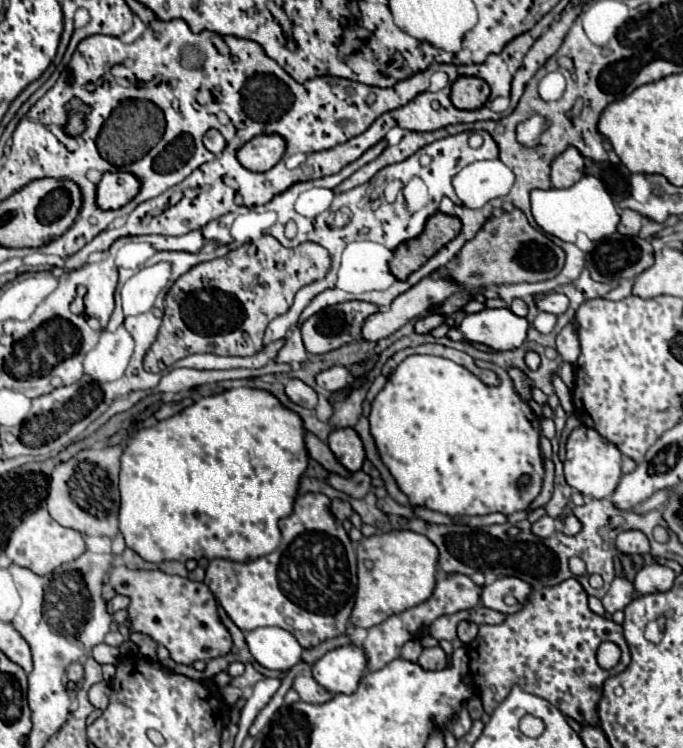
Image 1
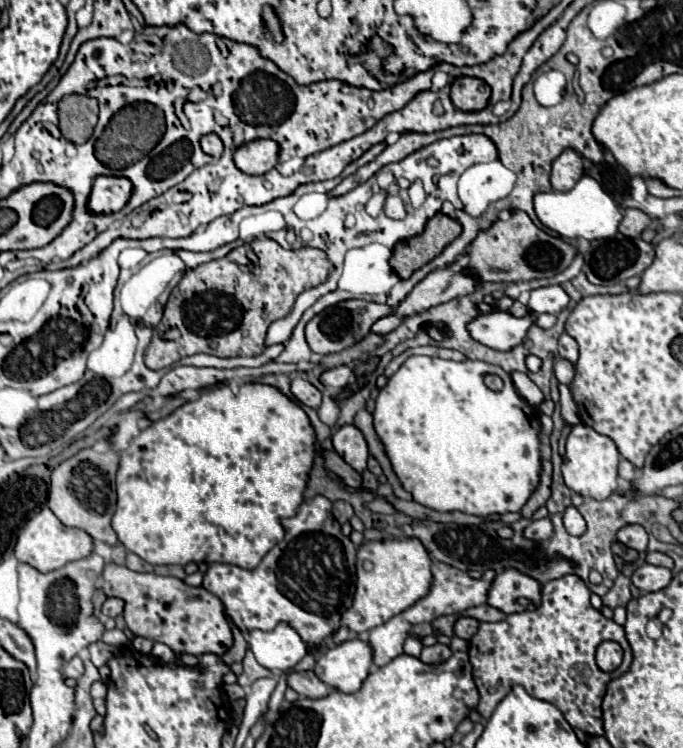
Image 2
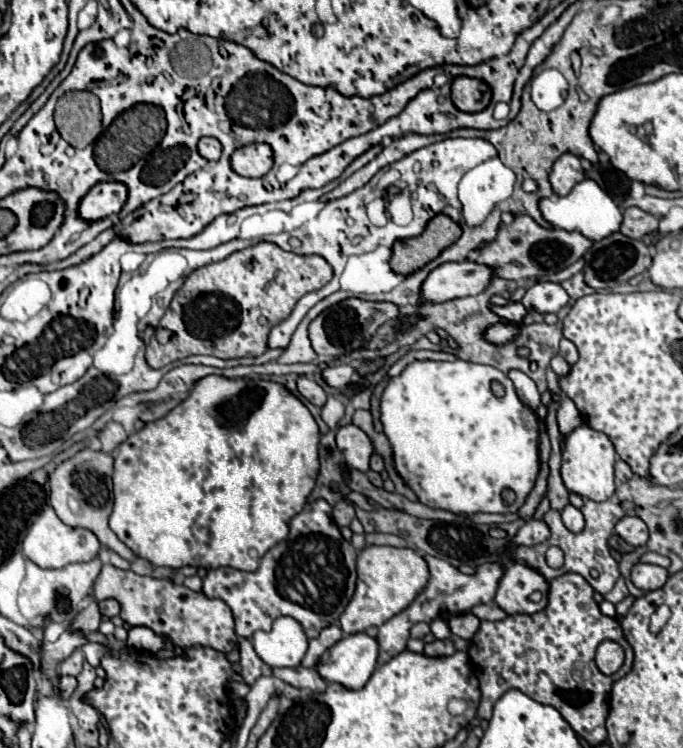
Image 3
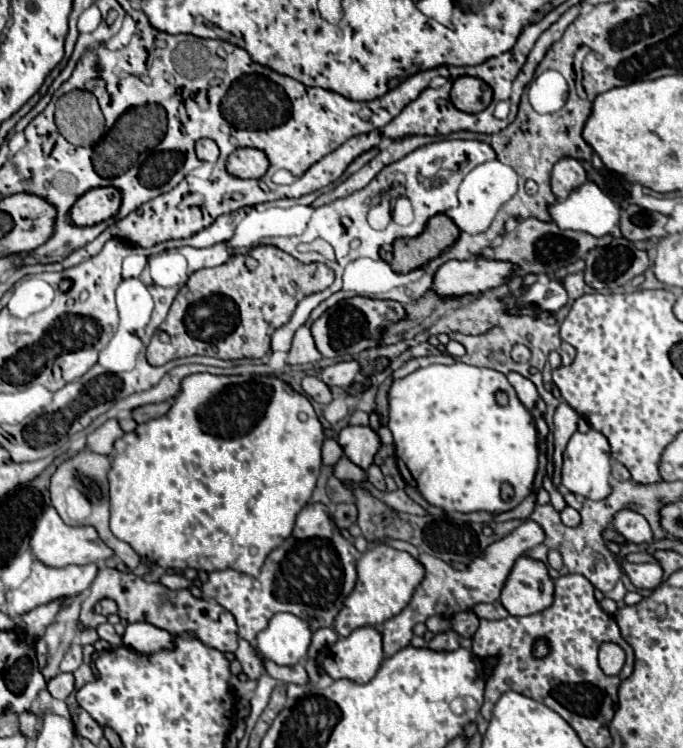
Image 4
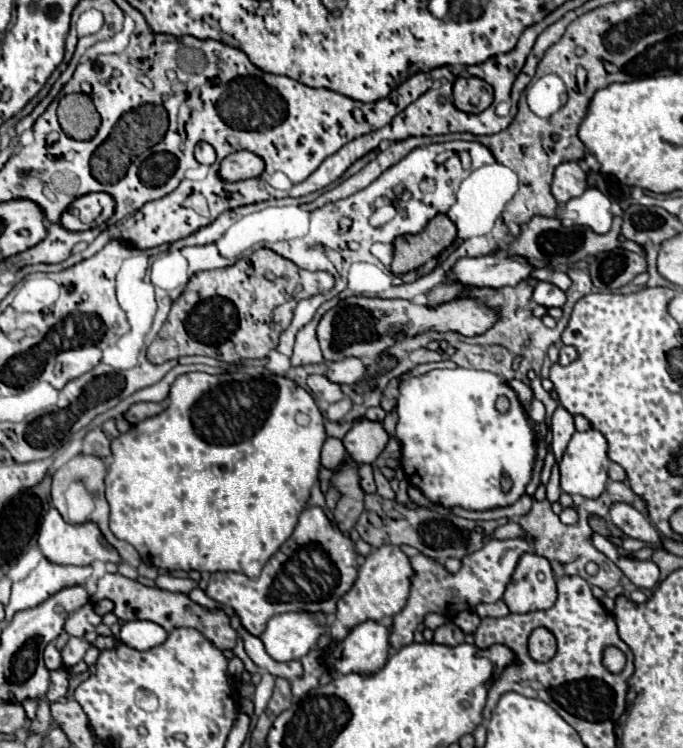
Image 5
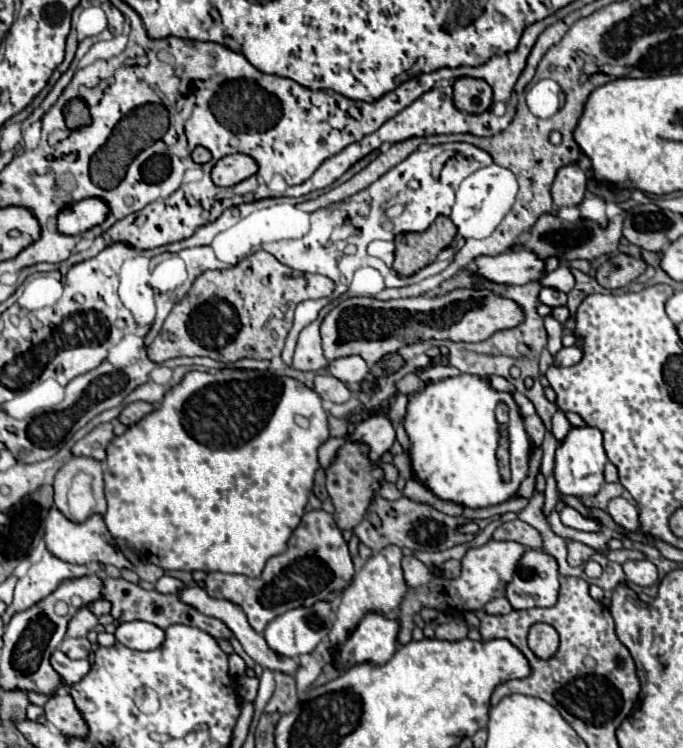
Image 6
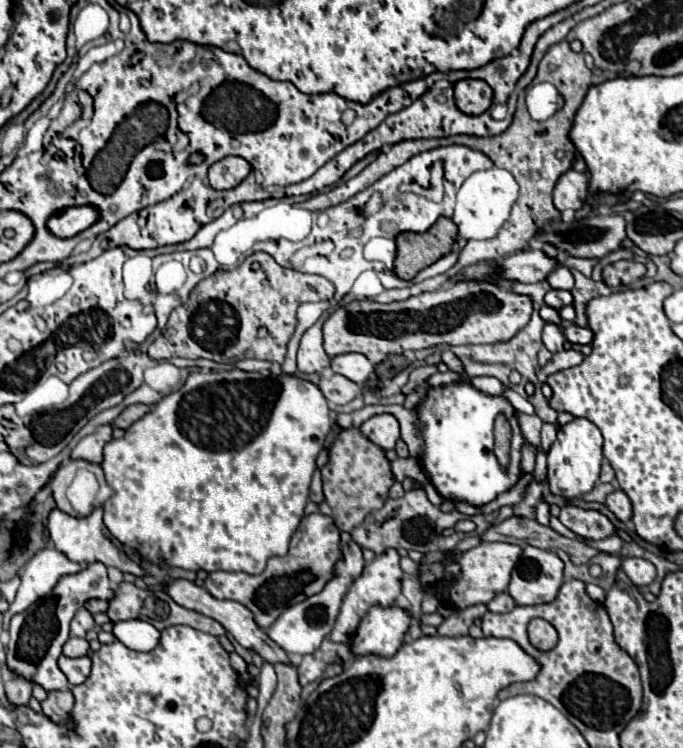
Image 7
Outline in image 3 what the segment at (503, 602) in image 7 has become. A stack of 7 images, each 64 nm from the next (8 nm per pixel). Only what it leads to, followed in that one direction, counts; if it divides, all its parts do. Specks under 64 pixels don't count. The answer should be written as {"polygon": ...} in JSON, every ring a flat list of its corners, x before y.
{"polygon":[[478,604,472,608,472,612,480,618,480,620,502,620,508,614,498,606,498,604]]}

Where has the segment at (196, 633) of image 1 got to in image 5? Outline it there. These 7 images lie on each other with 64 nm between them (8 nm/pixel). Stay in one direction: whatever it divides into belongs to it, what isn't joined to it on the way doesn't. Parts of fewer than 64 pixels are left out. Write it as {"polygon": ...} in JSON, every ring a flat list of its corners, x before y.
{"polygon":[[106,574,98,580,96,584,96,594,92,594,92,602,108,598,114,602,114,614,122,620,150,620,156,622,158,626,162,626,164,630,172,630,178,626,188,626,188,628,196,628,198,632,202,632,214,646,218,646,220,650,232,650,236,644,238,634,234,632,234,628,230,626,228,614,224,610,218,612,208,612,206,608,194,604,186,594,174,594,174,592,166,592,160,588,148,588,136,580,124,578,122,574]]}

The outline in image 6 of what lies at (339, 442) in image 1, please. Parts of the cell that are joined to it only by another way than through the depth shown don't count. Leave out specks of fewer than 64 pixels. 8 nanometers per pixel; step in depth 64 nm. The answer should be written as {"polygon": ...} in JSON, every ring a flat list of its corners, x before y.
{"polygon":[[374,414,374,416,362,420,354,428,350,440,368,444,370,446,370,458,380,460,380,456,392,448,394,440,396,440,396,430,394,430,390,416]]}

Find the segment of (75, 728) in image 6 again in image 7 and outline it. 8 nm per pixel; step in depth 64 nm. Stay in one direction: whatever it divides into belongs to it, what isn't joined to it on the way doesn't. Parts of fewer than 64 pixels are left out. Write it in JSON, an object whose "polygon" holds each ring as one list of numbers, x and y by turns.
{"polygon":[[50,690,48,698,42,702,42,712,50,720,64,724,68,722,68,712,72,710,72,704,74,704,74,696,70,690]]}

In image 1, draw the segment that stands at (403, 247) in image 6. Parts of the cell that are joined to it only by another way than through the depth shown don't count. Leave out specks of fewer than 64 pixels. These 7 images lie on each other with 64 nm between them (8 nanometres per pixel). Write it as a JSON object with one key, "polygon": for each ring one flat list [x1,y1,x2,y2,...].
{"polygon":[[436,212,432,218,428,218,426,228,418,238,400,244,394,250,394,258,390,260,390,272,398,280,406,280,440,248,444,248,452,238,456,238,460,228,462,224,456,216]]}

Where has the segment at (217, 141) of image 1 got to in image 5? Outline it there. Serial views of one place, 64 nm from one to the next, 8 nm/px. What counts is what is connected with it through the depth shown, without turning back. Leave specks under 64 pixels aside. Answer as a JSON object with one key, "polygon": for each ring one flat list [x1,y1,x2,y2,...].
{"polygon":[[200,142,196,145,194,156,200,164,211,165,212,162,216,160,216,154,214,154,214,150,212,150,208,144,204,144,204,142]]}

